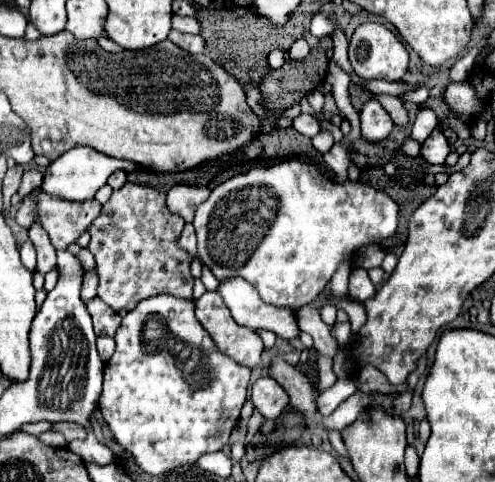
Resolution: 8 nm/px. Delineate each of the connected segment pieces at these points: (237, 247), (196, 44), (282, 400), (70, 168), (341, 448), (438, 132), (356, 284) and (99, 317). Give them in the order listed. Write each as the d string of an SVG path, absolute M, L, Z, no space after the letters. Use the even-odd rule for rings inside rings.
M293 160L293 162L275 164L275 166L269 166L269 168L251 168L245 174L239 174L239 176L233 176L233 178L225 180L223 184L219 184L211 192L211 196L201 206L197 206L193 226L197 230L197 252L199 252L199 260L215 274L215 278L219 282L241 276L241 278L245 278L249 284L253 284L259 290L261 298L267 304L287 306L287 308L301 308L301 306L309 304L329 284L333 272L337 270L337 266L343 260L345 262L351 262L353 260L353 254L357 252L357 248L361 248L365 244L379 244L383 238L389 238L389 236L395 234L395 230L397 230L397 204L385 192L379 192L379 190L375 190L375 188L371 188L367 184L351 182L351 180L345 182L345 184L337 184L333 180L327 180L315 168L309 168L309 164Z
M171 30L171 32L169 32L169 40L171 40L173 44L177 44L179 48L187 50L187 52L193 52L193 54L203 52L203 38L201 38L201 36L195 36L195 34L183 34L183 32Z
M269 376L259 378L253 384L253 392L251 392L253 404L255 408L267 418L267 420L275 420L279 418L285 408L289 406L289 396L287 392Z
M75 146L67 152L63 152L59 158L55 158L47 170L45 170L45 180L43 180L43 190L47 194L53 194L53 196L59 196L59 198L65 198L65 200L89 200L95 196L95 192L105 186L107 182L107 176L111 176L115 170L135 170L135 164L133 162L127 162L127 160L117 160L117 158L111 158L111 156L105 156L97 150L93 150L91 146Z
M329 432L329 440L331 440L331 446L337 450L337 454L349 460L349 452L347 452L347 448L345 448L345 442L343 442L341 434L337 434L337 432Z
M435 128L429 134L429 138L423 142L423 148L421 148L423 158L429 164L445 164L445 158L447 158L449 152L451 152L451 146L449 146L447 138L443 136L441 128Z
M353 268L351 276L349 276L349 298L351 300L359 300L365 302L367 298L371 298L377 292L375 284L369 280L367 270L361 268Z
M93 298L87 302L87 310L93 318L95 334L107 334L107 336L115 334L115 330L121 324L121 316L113 308L105 306L105 302L101 302L99 298Z

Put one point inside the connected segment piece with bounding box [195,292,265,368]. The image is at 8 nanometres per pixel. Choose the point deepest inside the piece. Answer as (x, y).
(244, 345)

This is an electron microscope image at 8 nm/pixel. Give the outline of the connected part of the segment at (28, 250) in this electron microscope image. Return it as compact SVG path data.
M27 240L23 246L21 246L21 260L23 264L33 272L35 270L35 248L31 244L31 240Z

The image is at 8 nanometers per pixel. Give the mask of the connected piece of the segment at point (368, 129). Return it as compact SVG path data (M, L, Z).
M375 98L365 102L359 116L361 116L361 136L367 142L375 144L375 142L387 138L393 130L391 116L385 112L385 108Z

